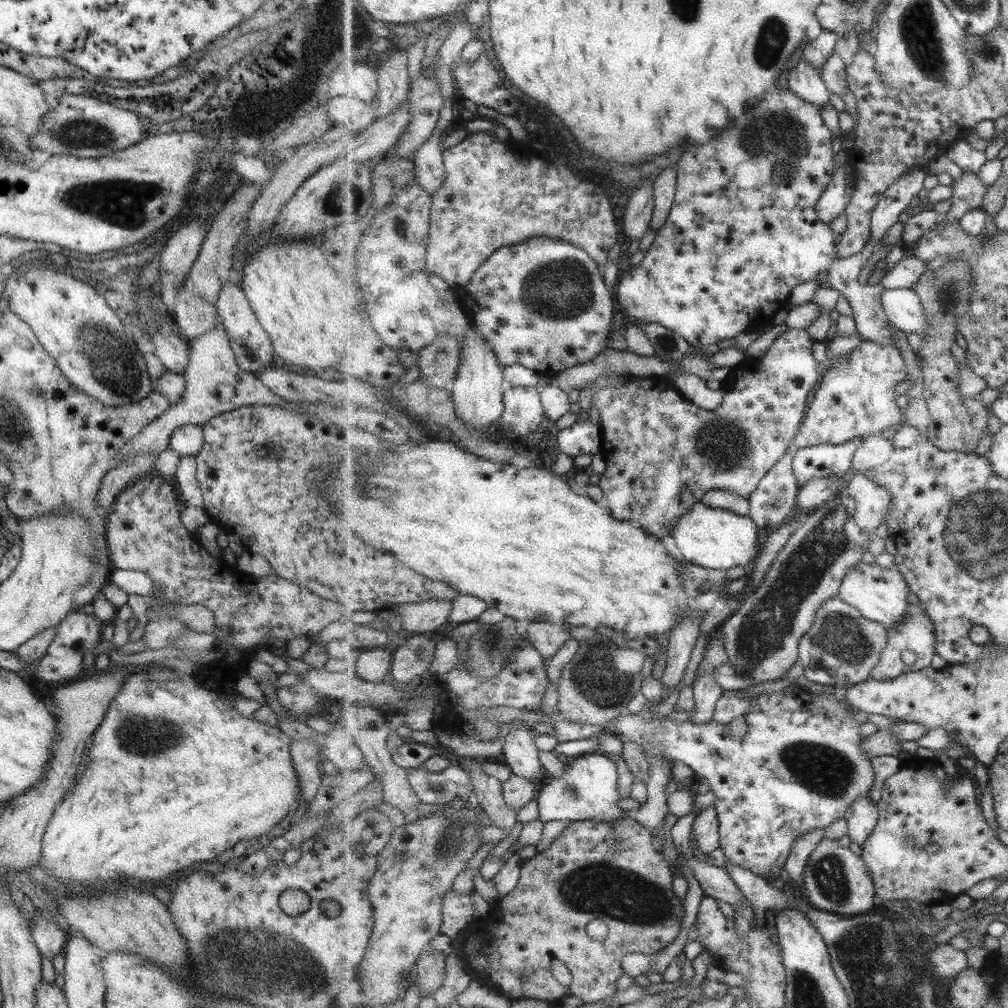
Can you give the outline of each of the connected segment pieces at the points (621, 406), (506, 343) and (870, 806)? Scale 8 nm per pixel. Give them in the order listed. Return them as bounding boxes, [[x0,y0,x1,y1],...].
[[583,329,824,541],[462,236,619,374],[845,796,881,846]]

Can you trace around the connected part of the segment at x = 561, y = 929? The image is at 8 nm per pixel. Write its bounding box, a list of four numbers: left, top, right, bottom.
[468,818,684,1004]

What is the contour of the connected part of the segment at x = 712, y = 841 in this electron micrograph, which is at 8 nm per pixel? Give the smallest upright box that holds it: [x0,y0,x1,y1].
[694,805,723,854]

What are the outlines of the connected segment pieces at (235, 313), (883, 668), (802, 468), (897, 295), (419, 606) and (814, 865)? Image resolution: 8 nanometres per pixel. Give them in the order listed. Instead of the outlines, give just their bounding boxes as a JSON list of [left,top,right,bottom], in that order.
[[215,282,274,373],[871,605,939,681],[794,437,867,488],[882,287,930,336],[393,600,454,634],[805,837,880,916]]

